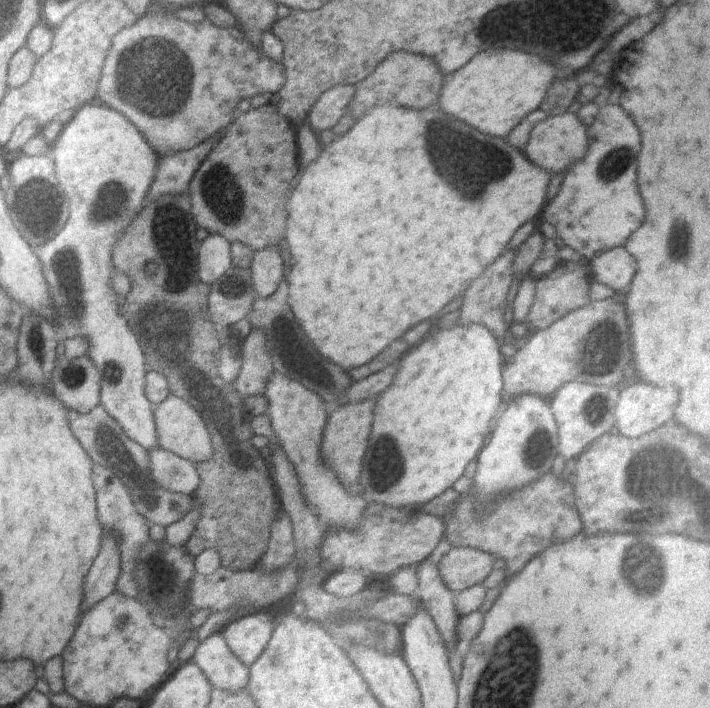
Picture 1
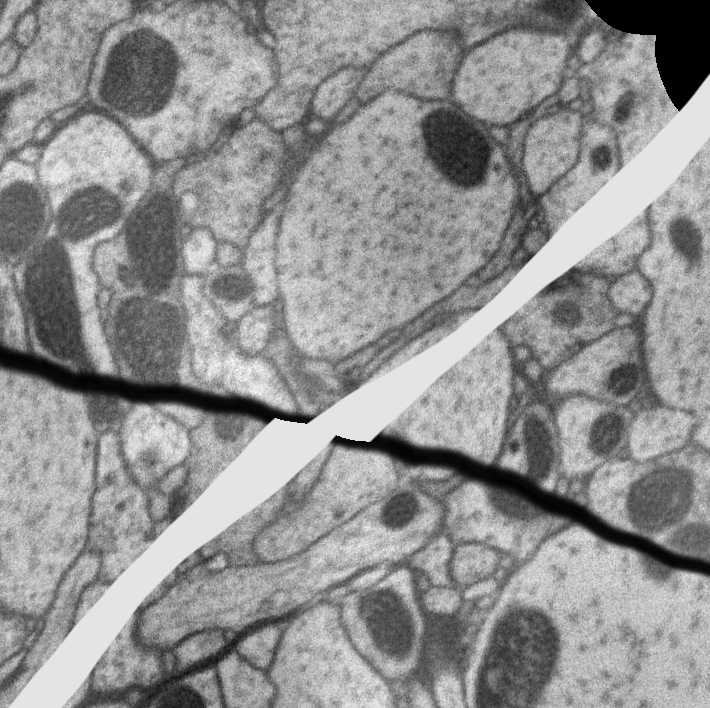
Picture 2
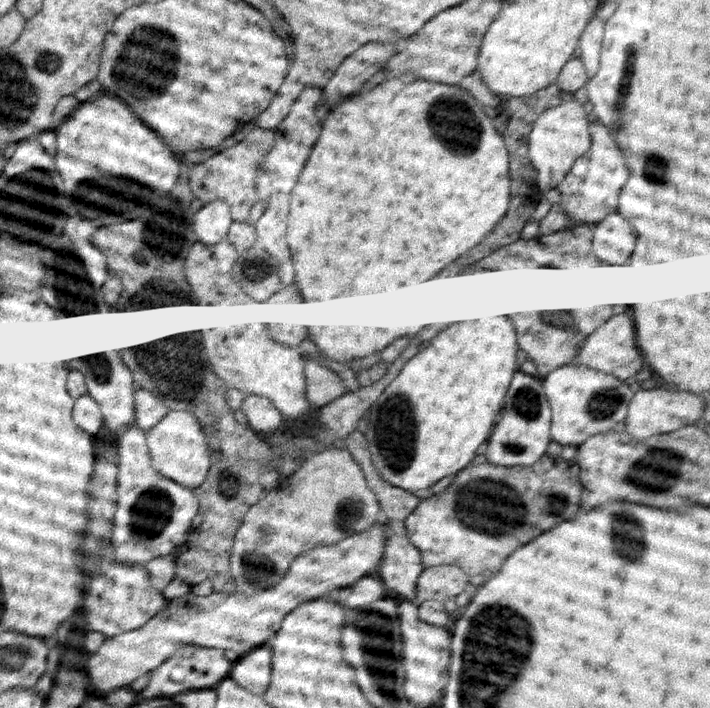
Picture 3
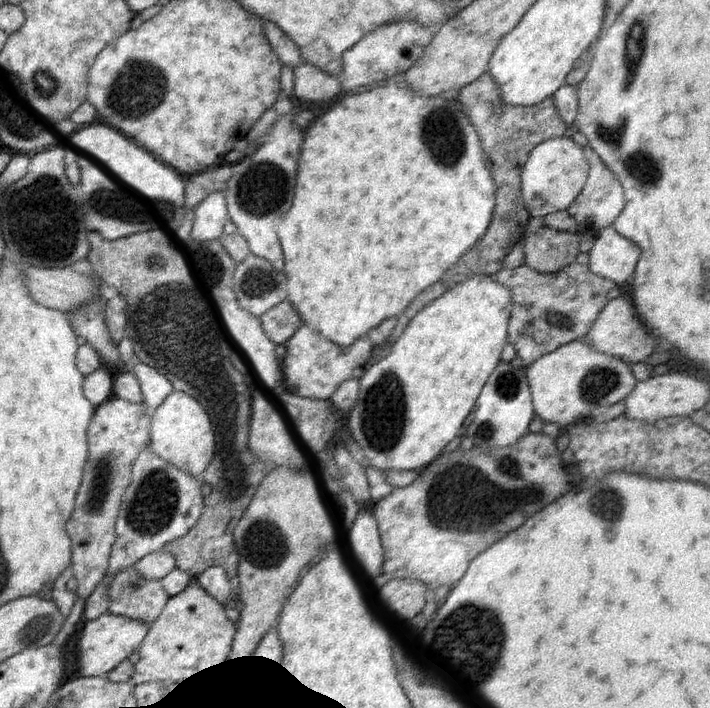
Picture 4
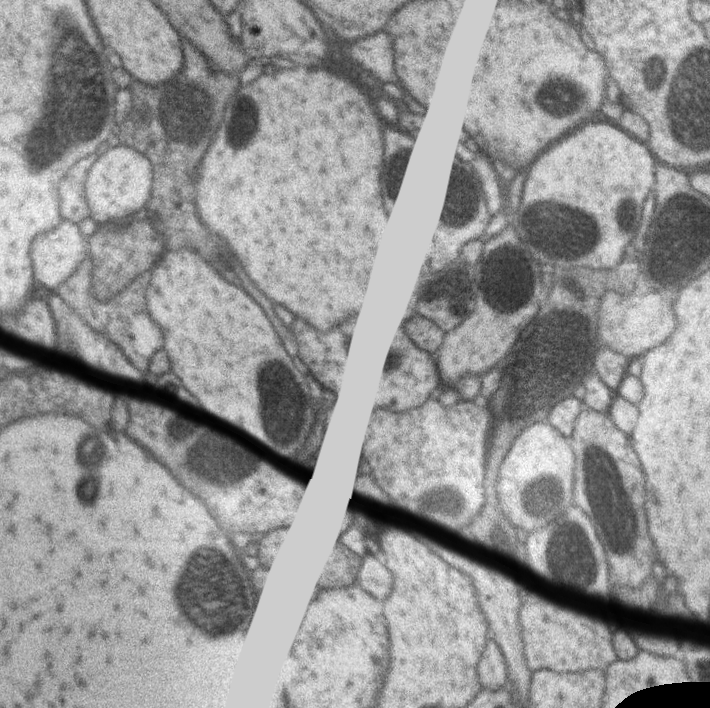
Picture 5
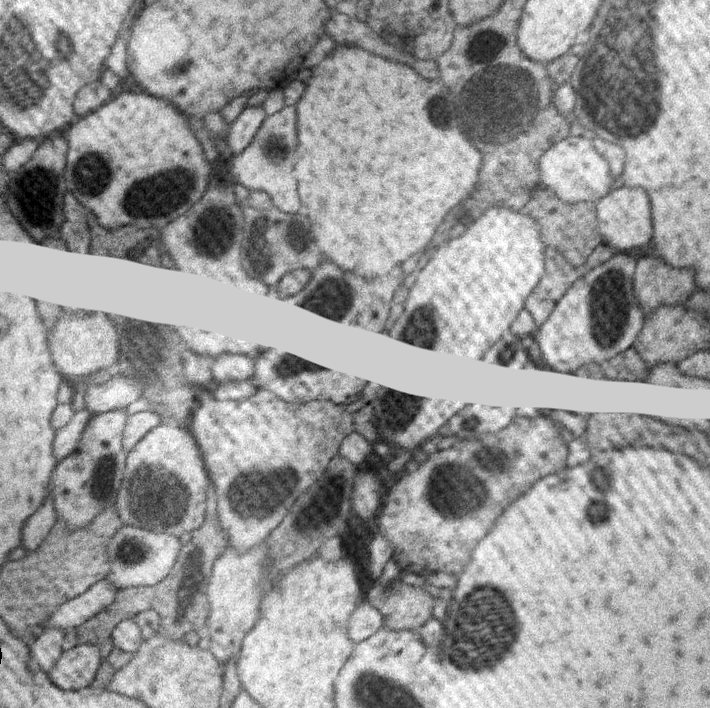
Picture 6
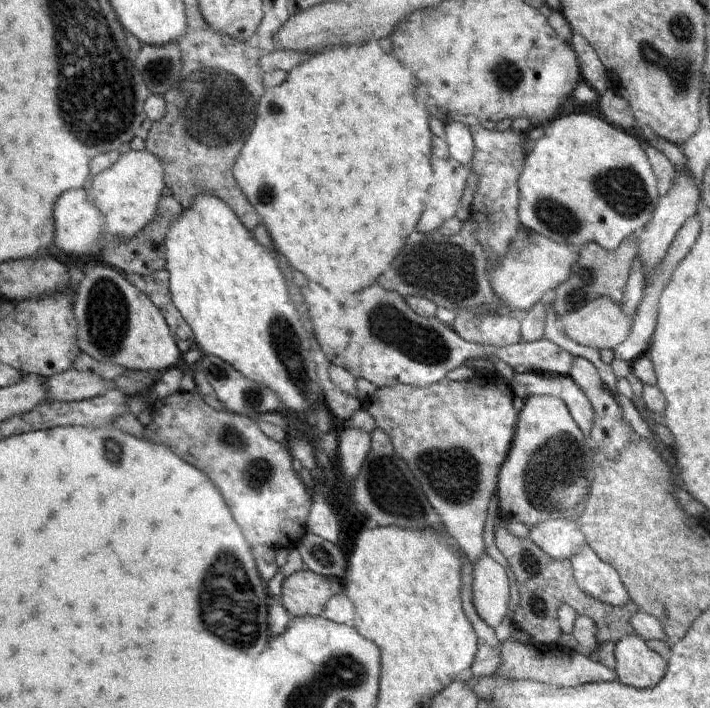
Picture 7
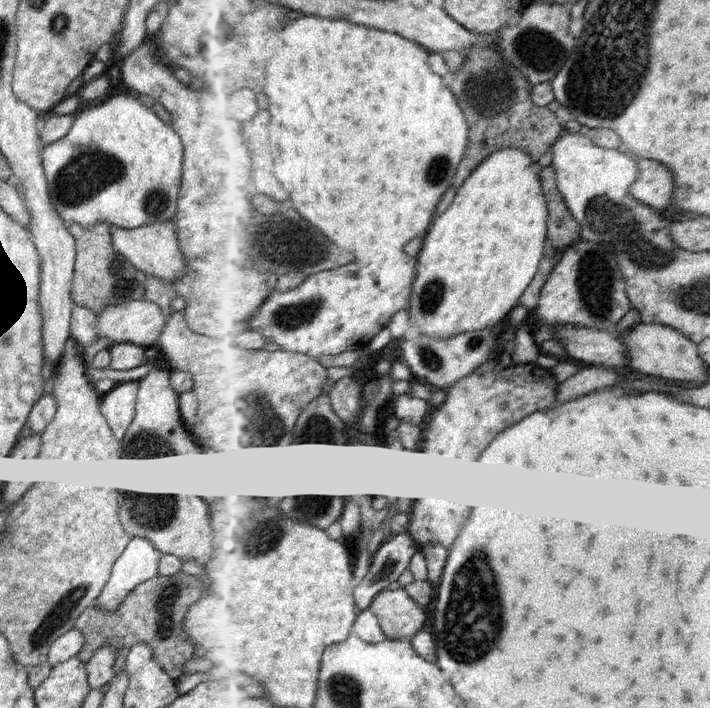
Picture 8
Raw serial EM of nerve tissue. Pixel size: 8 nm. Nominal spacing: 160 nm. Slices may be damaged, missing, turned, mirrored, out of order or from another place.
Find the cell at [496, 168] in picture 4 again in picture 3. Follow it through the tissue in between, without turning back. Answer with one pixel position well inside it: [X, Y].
[524, 111]

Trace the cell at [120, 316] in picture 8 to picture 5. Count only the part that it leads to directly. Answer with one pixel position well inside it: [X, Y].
[629, 325]

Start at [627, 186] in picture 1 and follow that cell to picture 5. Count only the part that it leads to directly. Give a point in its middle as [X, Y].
[73, 207]

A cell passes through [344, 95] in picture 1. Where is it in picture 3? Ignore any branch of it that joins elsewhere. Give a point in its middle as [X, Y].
[348, 79]

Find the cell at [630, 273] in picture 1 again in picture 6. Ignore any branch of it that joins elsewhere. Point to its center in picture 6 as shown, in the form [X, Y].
[625, 216]

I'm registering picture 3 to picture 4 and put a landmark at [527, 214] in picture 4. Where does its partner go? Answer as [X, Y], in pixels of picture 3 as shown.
[533, 188]

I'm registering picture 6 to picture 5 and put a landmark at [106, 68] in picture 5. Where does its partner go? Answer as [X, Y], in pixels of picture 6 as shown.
[587, 56]

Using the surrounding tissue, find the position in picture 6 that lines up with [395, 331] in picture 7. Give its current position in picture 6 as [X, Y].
[318, 305]

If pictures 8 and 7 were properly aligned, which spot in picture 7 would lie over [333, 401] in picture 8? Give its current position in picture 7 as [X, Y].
[377, 430]

